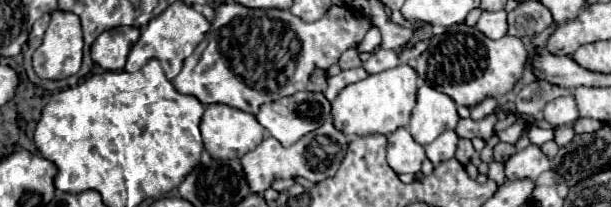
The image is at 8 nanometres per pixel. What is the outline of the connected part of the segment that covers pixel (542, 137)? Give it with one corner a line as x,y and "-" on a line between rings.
533,127
531,133
529,133
529,137
531,137
531,141
533,141
535,145
543,145
543,143
547,143
547,141
553,139
553,129
551,129
551,127
549,127
549,129

